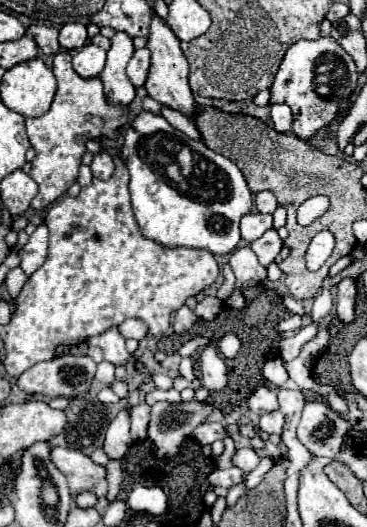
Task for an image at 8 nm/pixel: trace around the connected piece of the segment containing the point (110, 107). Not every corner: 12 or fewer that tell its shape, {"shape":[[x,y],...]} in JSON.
{"shape":[[54,55],[58,91],[26,119],[36,211],[78,179],[88,139],[116,139],[128,105]]}

